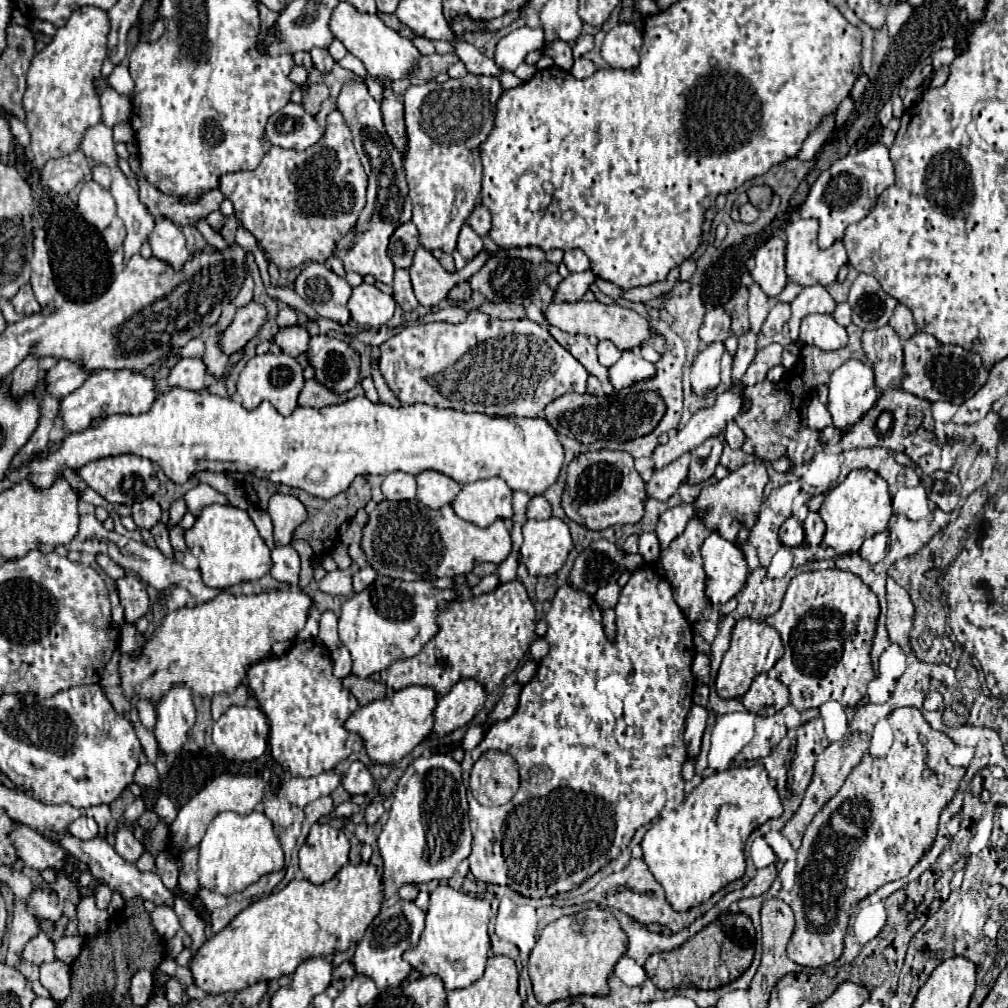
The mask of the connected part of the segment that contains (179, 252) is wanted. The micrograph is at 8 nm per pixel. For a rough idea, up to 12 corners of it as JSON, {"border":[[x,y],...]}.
{"border":[[158,219],[148,237],[154,257],[180,269],[190,257],[182,231]]}

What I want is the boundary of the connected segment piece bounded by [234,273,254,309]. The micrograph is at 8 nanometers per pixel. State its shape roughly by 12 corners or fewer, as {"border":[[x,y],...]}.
{"border":[[252,277],[244,279],[234,305],[238,309],[252,301]]}

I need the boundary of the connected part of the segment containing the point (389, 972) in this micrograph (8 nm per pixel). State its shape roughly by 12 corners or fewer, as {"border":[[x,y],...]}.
{"border":[[412,901],[382,907],[352,967],[378,989],[412,971],[402,953],[418,945],[426,913]]}

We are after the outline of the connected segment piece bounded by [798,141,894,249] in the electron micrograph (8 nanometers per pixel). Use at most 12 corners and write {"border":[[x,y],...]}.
{"border":[[880,141],[826,169],[800,217],[820,221],[822,249],[894,185]]}

